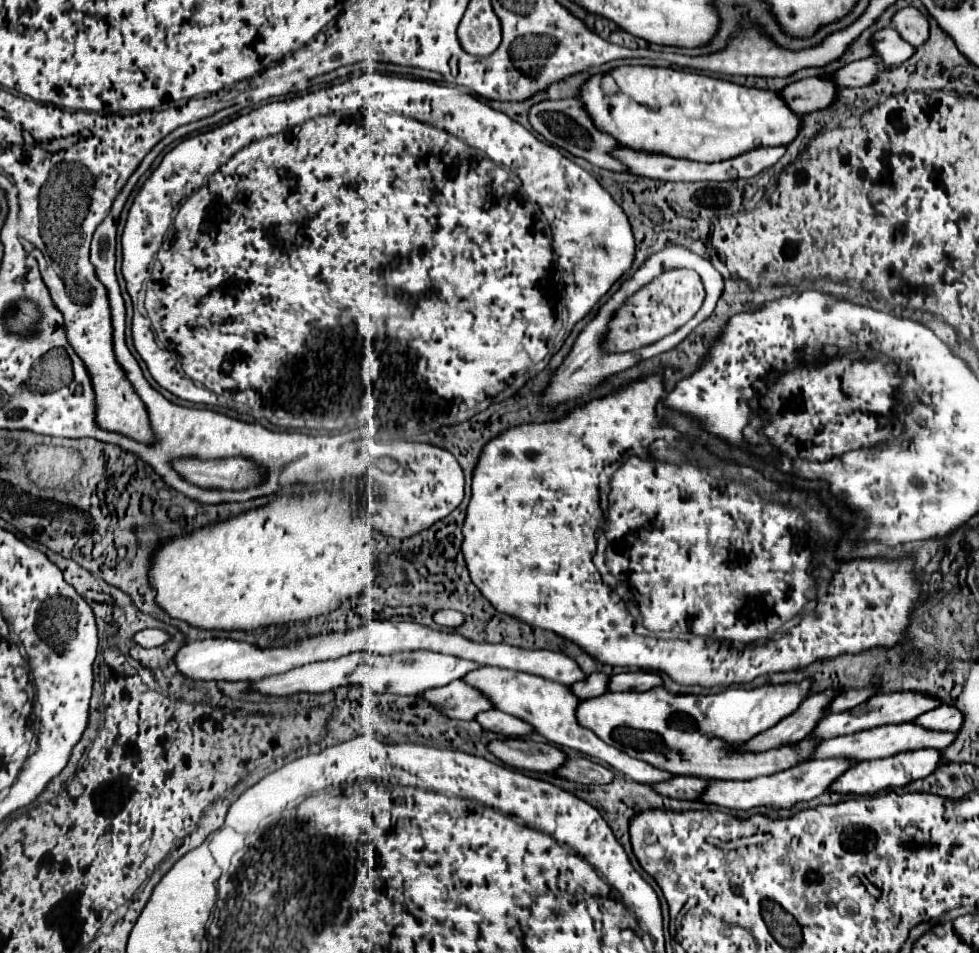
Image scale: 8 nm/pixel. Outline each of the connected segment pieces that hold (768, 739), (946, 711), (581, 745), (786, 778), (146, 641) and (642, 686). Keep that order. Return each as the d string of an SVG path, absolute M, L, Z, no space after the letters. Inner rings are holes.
M823 691L807 697L793 715L787 715L769 731L763 731L761 735L755 735L737 747L731 747L731 751L769 751L773 747L781 747L781 743L797 743L797 739L805 739L817 721L827 715L825 707L835 695L835 691Z
M951 705L935 707L933 711L927 711L927 715L919 715L913 719L921 727L929 727L931 731L959 731L963 725L963 715Z
M481 667L477 671L469 671L469 675L465 675L465 679L461 679L465 683L469 683L471 687L479 689L481 693L485 693L485 697L493 703L495 709L505 711L509 715L517 715L517 719L529 723L533 727L535 733L539 733L541 737L545 737L547 741L553 741L557 745L575 749L579 753L585 753L589 757L595 757L599 761L609 763L609 767L619 769L621 773L625 773L627 777L631 777L637 783L659 783L659 781L667 781L669 779L669 771L661 771L645 761L633 759L625 753L621 753L615 747L605 745L597 735L593 735L593 731L581 727L575 719L575 709L579 705L579 699L571 693L569 687L537 677L537 675L529 675L529 673L517 673L511 669L497 669L497 667Z
M819 759L819 761L809 761L795 765L791 769L779 771L777 775L767 775L767 777L757 777L751 781L719 781L719 779L709 779L709 787L705 789L705 795L699 799L705 805L719 805L725 809L735 809L735 811L751 811L757 807L767 807L767 809L791 809L793 805L801 801L811 801L819 797L827 787L849 767L855 763L845 763L845 759Z
M143 629L133 635L133 641L141 647L157 647L157 645L163 645L167 639L169 635L161 629Z
M627 671L609 677L609 691L649 691L661 685L661 677L647 671Z

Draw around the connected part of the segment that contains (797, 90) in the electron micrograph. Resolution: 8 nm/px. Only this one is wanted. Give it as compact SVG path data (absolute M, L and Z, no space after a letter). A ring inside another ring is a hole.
M801 79L783 87L779 95L785 99L787 107L793 113L803 115L825 109L829 103L833 103L833 99L837 97L837 89L825 79Z

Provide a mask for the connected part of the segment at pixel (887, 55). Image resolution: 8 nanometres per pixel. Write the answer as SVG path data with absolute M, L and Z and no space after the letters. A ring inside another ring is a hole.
M885 27L873 35L873 49L885 65L901 65L915 53L915 49L909 43L903 43L899 33L891 27Z

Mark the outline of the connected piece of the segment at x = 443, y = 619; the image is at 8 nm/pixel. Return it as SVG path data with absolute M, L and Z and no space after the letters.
M437 611L435 613L435 623L443 625L443 627L457 629L463 623L463 615L459 611Z

